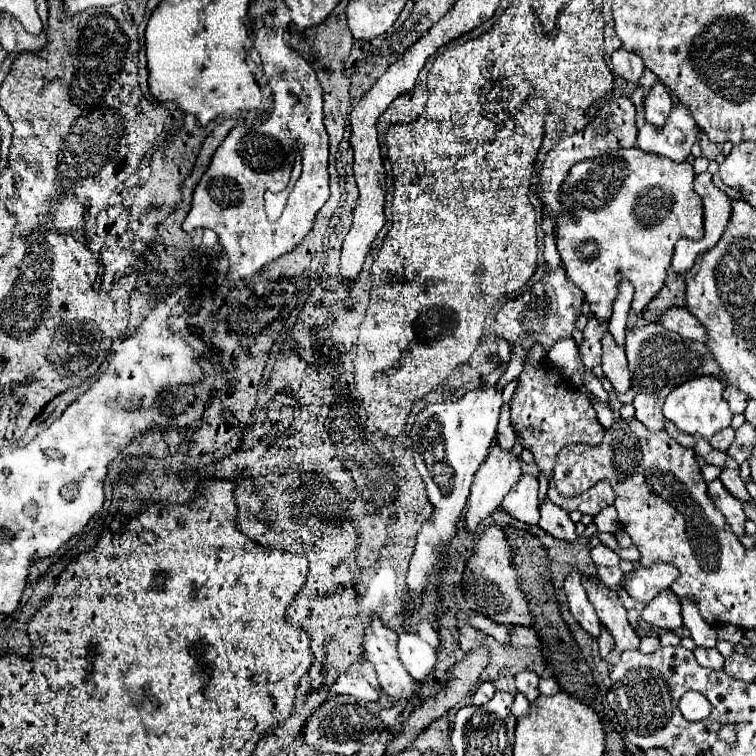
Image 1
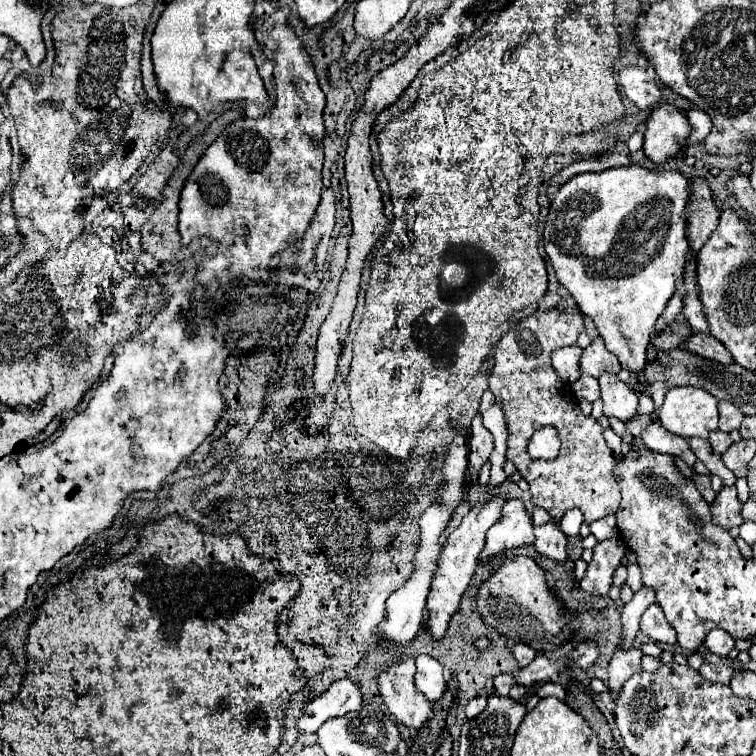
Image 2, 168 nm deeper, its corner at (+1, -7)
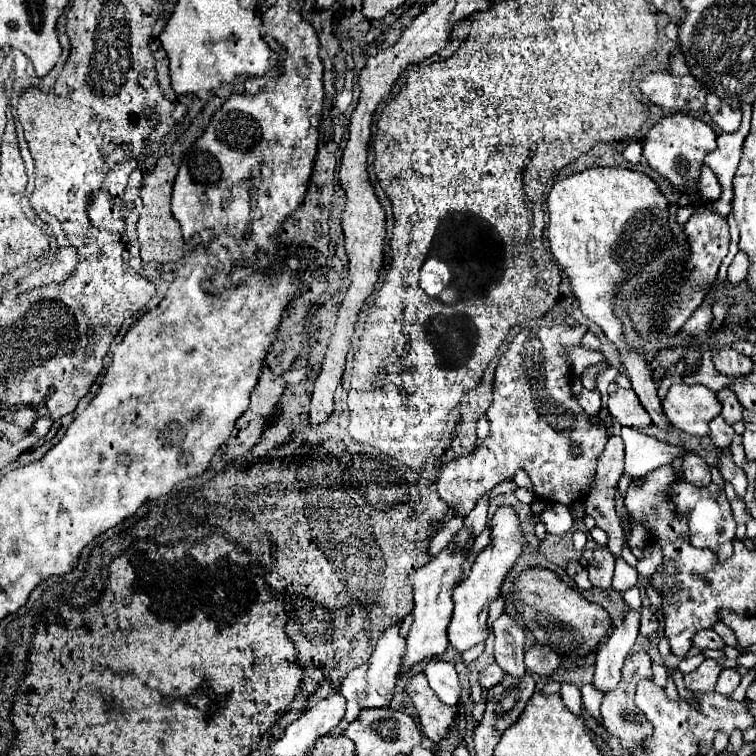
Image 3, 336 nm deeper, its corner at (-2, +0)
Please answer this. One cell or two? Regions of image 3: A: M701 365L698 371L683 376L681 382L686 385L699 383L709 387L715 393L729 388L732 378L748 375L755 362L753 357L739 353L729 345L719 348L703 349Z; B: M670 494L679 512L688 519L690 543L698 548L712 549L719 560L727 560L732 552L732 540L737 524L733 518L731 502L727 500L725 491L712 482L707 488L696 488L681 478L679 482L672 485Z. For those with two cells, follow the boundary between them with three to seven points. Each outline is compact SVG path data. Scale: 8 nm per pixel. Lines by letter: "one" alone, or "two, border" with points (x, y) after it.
A: two, border (711, 348), (713, 366), (722, 374), (726, 374), (731, 378)
B: one

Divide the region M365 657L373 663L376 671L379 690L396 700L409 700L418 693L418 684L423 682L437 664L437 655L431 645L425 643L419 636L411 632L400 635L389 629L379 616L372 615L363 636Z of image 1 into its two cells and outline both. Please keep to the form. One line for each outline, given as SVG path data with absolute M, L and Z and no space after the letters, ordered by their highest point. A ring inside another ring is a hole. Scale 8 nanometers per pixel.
M372 615L364 632L363 649L365 657L373 663L379 690L396 700L409 700L418 693L418 684L401 664L397 646L397 633L379 616Z
M403 632L398 635L397 649L401 664L417 684L423 682L437 664L435 649L415 633Z

